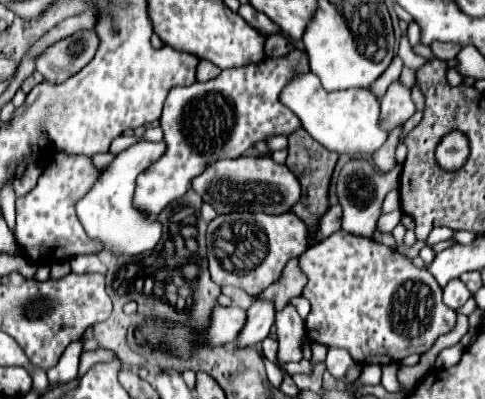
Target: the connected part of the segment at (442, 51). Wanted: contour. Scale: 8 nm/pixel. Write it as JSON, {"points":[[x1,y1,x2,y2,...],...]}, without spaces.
{"points":[[433,42,433,44,431,44,431,50,433,50,433,54,435,54,437,58,449,62,449,60,453,60,453,58,457,56,457,52,461,50,461,46,457,46,457,44,447,44,447,42]]}

